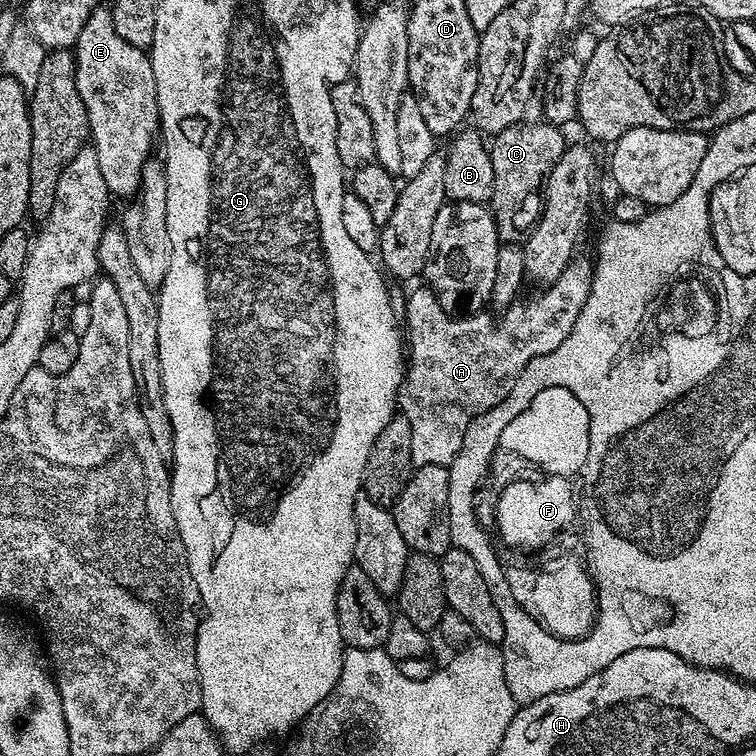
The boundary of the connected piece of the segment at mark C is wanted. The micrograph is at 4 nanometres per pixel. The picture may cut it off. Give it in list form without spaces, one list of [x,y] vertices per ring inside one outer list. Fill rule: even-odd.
[[[521,122],[491,137],[490,151],[494,162],[494,194],[490,201],[492,216],[501,241],[520,244],[540,218],[542,189],[550,170],[562,158],[566,139],[559,127],[547,122]]]

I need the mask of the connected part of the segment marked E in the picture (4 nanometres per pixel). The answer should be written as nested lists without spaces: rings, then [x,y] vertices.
[[[104,6],[96,7],[82,26],[74,55],[76,85],[88,111],[90,144],[98,154],[109,193],[113,197],[135,197],[142,188],[152,143],[155,140],[157,143],[161,131],[152,57],[145,49],[130,46],[126,38],[119,36],[118,30],[114,30],[111,11]]]

